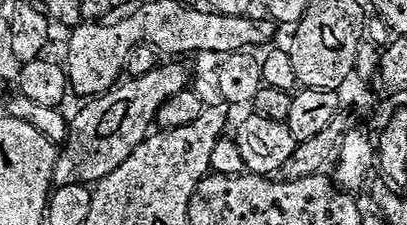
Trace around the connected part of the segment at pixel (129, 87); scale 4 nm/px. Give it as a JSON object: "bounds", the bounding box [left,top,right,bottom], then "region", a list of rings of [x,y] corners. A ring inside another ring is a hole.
{"bounds":[52,61,189,186],"region":[[[161,61],[160,65],[155,66],[150,72],[133,78],[125,77],[104,94],[87,99],[83,103],[84,107],[76,115],[71,115],[68,123],[68,139],[59,147],[56,163],[52,169],[53,183],[56,186],[79,182],[95,184],[110,172],[114,172],[114,168],[118,168],[118,164],[122,164],[122,160],[126,160],[126,156],[130,156],[130,152],[134,152],[134,148],[138,148],[138,144],[142,144],[142,140],[148,137],[156,121],[156,113],[162,108],[162,104],[166,104],[170,96],[182,92],[189,85],[188,70],[180,62],[183,61]]]}

